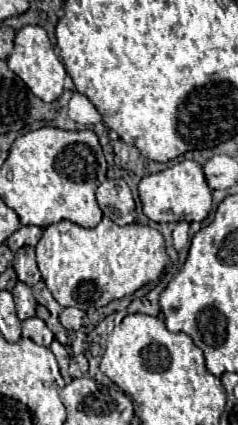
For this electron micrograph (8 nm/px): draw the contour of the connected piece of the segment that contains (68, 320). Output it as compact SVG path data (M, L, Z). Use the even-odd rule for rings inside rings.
M66 307L60 313L60 323L68 329L68 331L78 331L84 323L86 323L86 313L82 309L74 309L74 307Z

